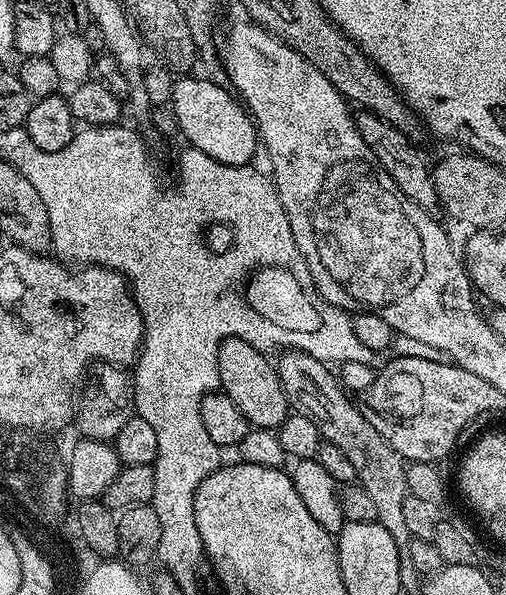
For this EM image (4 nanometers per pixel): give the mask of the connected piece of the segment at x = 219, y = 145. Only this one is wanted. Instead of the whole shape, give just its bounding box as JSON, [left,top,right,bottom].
[170,76,258,165]

